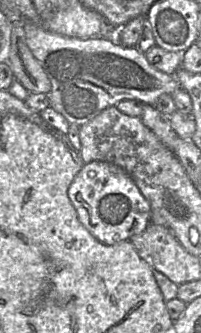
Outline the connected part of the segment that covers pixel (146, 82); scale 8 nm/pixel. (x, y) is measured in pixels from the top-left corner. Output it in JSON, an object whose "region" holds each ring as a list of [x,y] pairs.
{"region":[[[23,20],[23,27],[26,43],[51,83],[51,90],[47,94],[49,106],[63,115],[70,124],[78,126],[86,124],[101,111],[115,106],[122,100],[136,100],[143,104],[154,105],[160,95],[172,95],[180,87],[175,75],[168,75],[153,68],[145,54],[137,47],[125,47],[109,36],[87,39],[67,37],[47,31],[25,20]]]}

